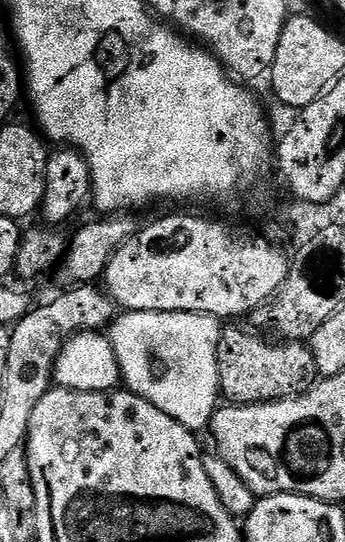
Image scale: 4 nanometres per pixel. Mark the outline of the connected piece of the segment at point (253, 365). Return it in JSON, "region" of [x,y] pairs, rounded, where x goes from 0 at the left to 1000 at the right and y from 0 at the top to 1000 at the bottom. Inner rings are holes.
{"region":[[[693,598],[646,609],[632,633],[632,699],[652,742],[678,747],[757,747],[765,740],[814,740],[832,732],[861,732],[867,725],[899,721],[919,707],[916,662],[901,642],[875,629],[791,625],[728,605],[693,607]]]}

